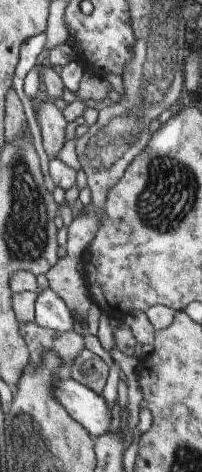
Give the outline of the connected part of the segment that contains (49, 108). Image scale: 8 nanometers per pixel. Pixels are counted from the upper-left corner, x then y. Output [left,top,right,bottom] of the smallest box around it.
[36,102,67,160]

